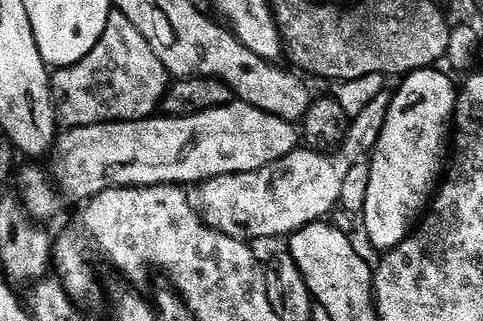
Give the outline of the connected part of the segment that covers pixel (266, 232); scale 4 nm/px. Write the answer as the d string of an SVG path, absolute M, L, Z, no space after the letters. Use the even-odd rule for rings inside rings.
M382 92L372 106L363 108L363 112L355 115L355 122L361 126L355 127L354 130L352 127L345 141L332 152L298 148L255 172L228 174L200 183L201 217L213 230L242 240L284 239L313 222L328 219L328 214L333 209L338 209L347 172L351 172L353 165L361 159L372 155L376 148L383 132L382 119L389 109L390 101L390 95Z

